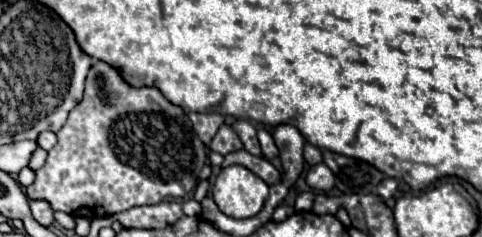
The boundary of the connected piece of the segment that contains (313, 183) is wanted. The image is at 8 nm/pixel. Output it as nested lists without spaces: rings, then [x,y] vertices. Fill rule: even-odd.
[[[320,162],[320,164],[314,164],[314,166],[308,170],[306,182],[308,182],[308,186],[314,188],[314,190],[328,192],[328,190],[332,190],[332,186],[334,186],[334,174],[332,174],[332,170],[328,170],[328,166],[324,166],[324,162]]]

